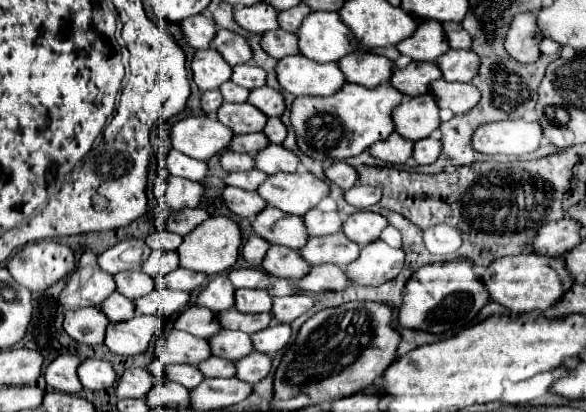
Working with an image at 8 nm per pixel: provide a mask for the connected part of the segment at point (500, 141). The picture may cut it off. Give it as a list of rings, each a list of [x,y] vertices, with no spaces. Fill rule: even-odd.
[[[507,119],[481,125],[471,137],[471,147],[483,155],[503,153],[521,157],[533,153],[539,147],[541,139],[543,131],[537,121],[527,123],[523,119]]]

